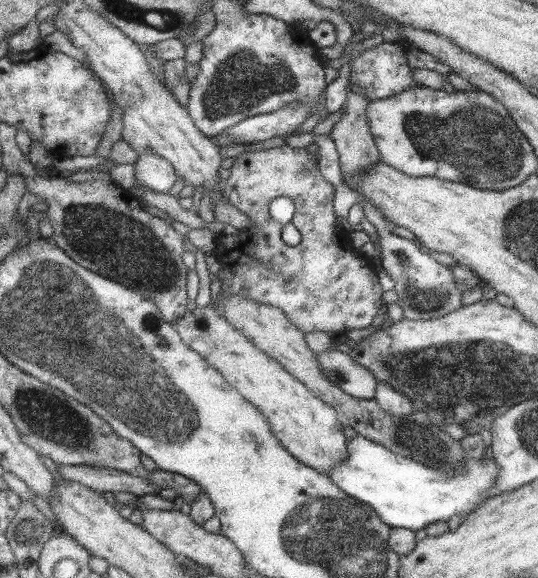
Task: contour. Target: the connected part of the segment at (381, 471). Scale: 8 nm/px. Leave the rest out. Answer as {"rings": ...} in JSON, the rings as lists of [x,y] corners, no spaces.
{"rings":[[[355,435],[347,439],[346,459],[335,463],[327,472],[327,478],[333,481],[337,488],[347,493],[359,502],[368,504],[377,513],[381,521],[386,522],[391,527],[404,528],[409,530],[419,530],[437,521],[446,521],[450,516],[464,514],[472,511],[478,505],[479,499],[487,495],[494,494],[494,478],[498,468],[492,459],[486,459],[483,453],[481,459],[466,458],[464,466],[454,470],[452,474],[444,474],[440,470],[427,468],[426,465],[419,464],[418,461],[411,460],[410,457],[399,456],[383,445],[375,441],[367,440],[366,437]]]}

